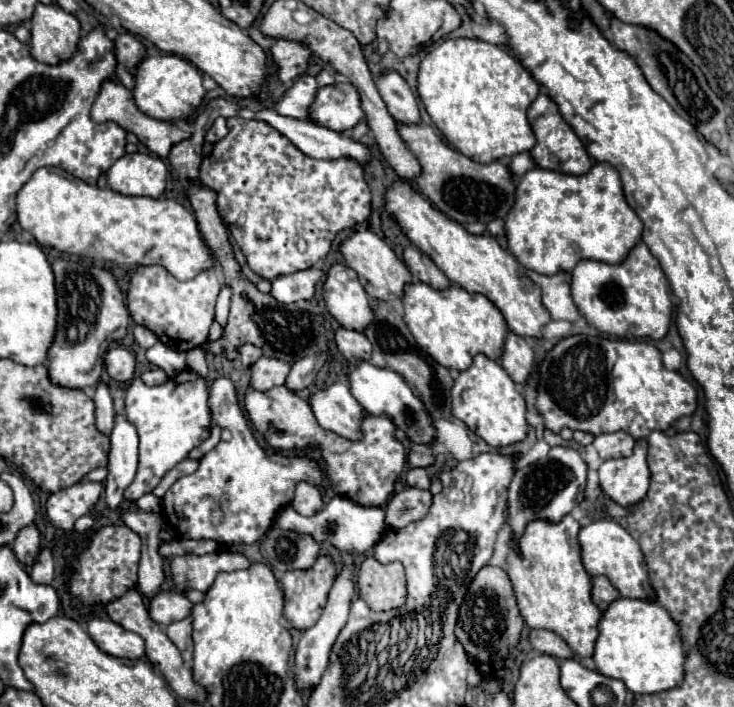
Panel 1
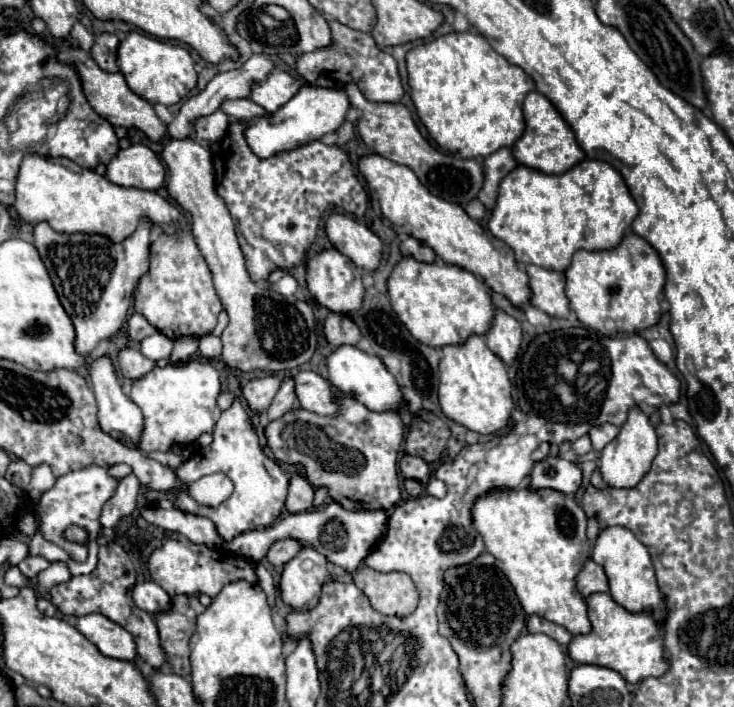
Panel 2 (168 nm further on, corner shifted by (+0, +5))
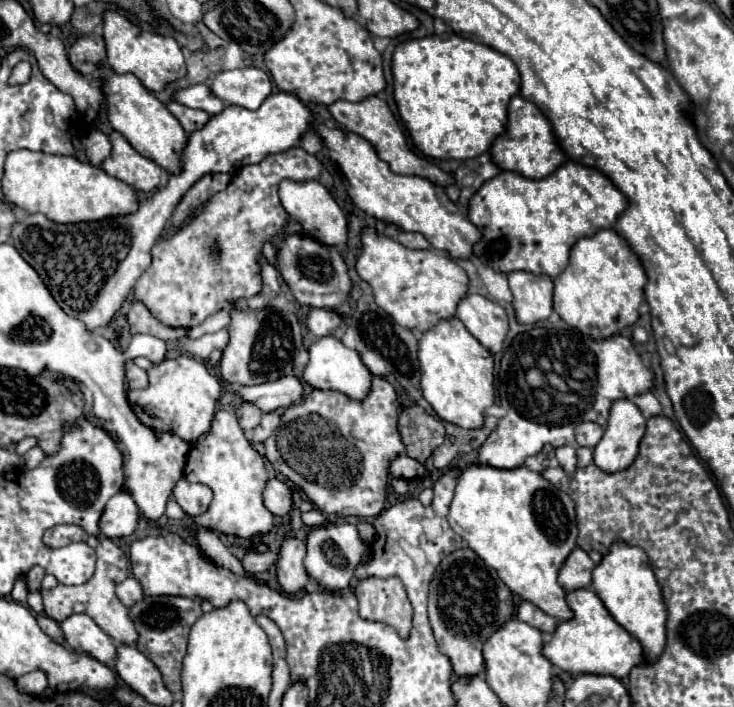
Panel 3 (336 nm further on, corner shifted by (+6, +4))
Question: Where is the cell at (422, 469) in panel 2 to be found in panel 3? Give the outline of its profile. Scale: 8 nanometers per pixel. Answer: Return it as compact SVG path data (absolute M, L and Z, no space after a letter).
M398 455L390 461L390 473L392 477L400 477L400 479L414 479L424 475L424 465L408 455Z

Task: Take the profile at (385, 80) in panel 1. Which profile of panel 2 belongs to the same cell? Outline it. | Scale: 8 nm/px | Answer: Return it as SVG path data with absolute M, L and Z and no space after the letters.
M334 20L330 22L330 28L334 40L330 48L320 48L318 52L298 56L296 70L300 78L310 86L326 86L326 88L344 88L348 82L354 82L358 84L362 94L372 102L392 102L392 104L400 102L404 98L404 88L396 60L384 50L380 50L374 38L366 32L346 28L344 24L338 24Z

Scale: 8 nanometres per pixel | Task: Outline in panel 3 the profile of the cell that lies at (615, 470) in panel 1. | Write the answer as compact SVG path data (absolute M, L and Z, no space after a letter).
M616 399L610 407L604 435L594 447L594 463L608 473L626 469L636 459L644 425L644 415L630 399Z

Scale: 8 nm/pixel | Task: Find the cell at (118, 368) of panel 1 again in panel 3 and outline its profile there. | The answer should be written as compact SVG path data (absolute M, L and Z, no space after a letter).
M128 361L126 363L126 383L130 389L144 389L144 387L148 387L148 375L144 369L140 369L132 361Z

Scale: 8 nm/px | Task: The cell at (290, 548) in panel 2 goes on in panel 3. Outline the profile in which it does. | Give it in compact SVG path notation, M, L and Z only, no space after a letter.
M250 551L244 555L242 565L248 575L258 575L258 573L264 573L270 565L274 565L276 557L278 557L278 553L272 553L272 551L266 551L266 553Z

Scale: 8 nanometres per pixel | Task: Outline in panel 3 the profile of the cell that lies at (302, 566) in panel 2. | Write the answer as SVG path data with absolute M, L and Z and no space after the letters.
M290 537L280 547L280 557L276 561L276 573L278 583L286 593L296 593L304 589L308 583L308 575L304 573L304 555L306 555L306 543Z

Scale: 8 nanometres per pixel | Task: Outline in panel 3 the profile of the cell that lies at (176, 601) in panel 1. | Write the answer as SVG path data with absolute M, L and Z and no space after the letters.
M126 577L122 583L118 583L116 585L116 595L126 607L132 607L136 601L140 601L140 597L144 597L144 593L140 589L140 583L134 577Z

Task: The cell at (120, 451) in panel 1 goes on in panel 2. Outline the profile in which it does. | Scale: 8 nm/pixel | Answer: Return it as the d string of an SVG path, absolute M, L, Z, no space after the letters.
M128 474L124 480L118 482L114 496L104 504L100 512L102 526L114 526L122 516L128 516L136 508L136 498L140 494L140 482L134 474Z

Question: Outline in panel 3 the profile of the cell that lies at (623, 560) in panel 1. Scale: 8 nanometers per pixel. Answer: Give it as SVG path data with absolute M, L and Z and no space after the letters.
M614 543L610 553L604 555L602 563L592 573L592 589L604 601L612 617L642 643L644 661L654 663L666 647L666 619L668 611L662 599L662 589L654 577L648 555L640 547Z

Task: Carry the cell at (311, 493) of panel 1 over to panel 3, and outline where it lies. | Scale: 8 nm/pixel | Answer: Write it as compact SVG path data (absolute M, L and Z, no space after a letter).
M270 479L264 489L264 505L272 515L286 515L292 509L292 491L280 479Z

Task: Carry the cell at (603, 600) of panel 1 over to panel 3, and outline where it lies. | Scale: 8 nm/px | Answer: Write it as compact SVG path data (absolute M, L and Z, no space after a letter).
M576 547L566 561L562 563L560 575L558 575L558 583L562 585L564 591L574 591L580 587L590 587L592 585L592 571L594 571L594 563L588 557L588 553L580 547Z

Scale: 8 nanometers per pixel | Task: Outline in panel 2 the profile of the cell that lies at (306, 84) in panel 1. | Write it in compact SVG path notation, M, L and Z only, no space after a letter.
M274 70L264 84L256 84L252 88L250 100L266 108L268 112L276 112L284 106L298 90L302 88L302 80L282 70Z

